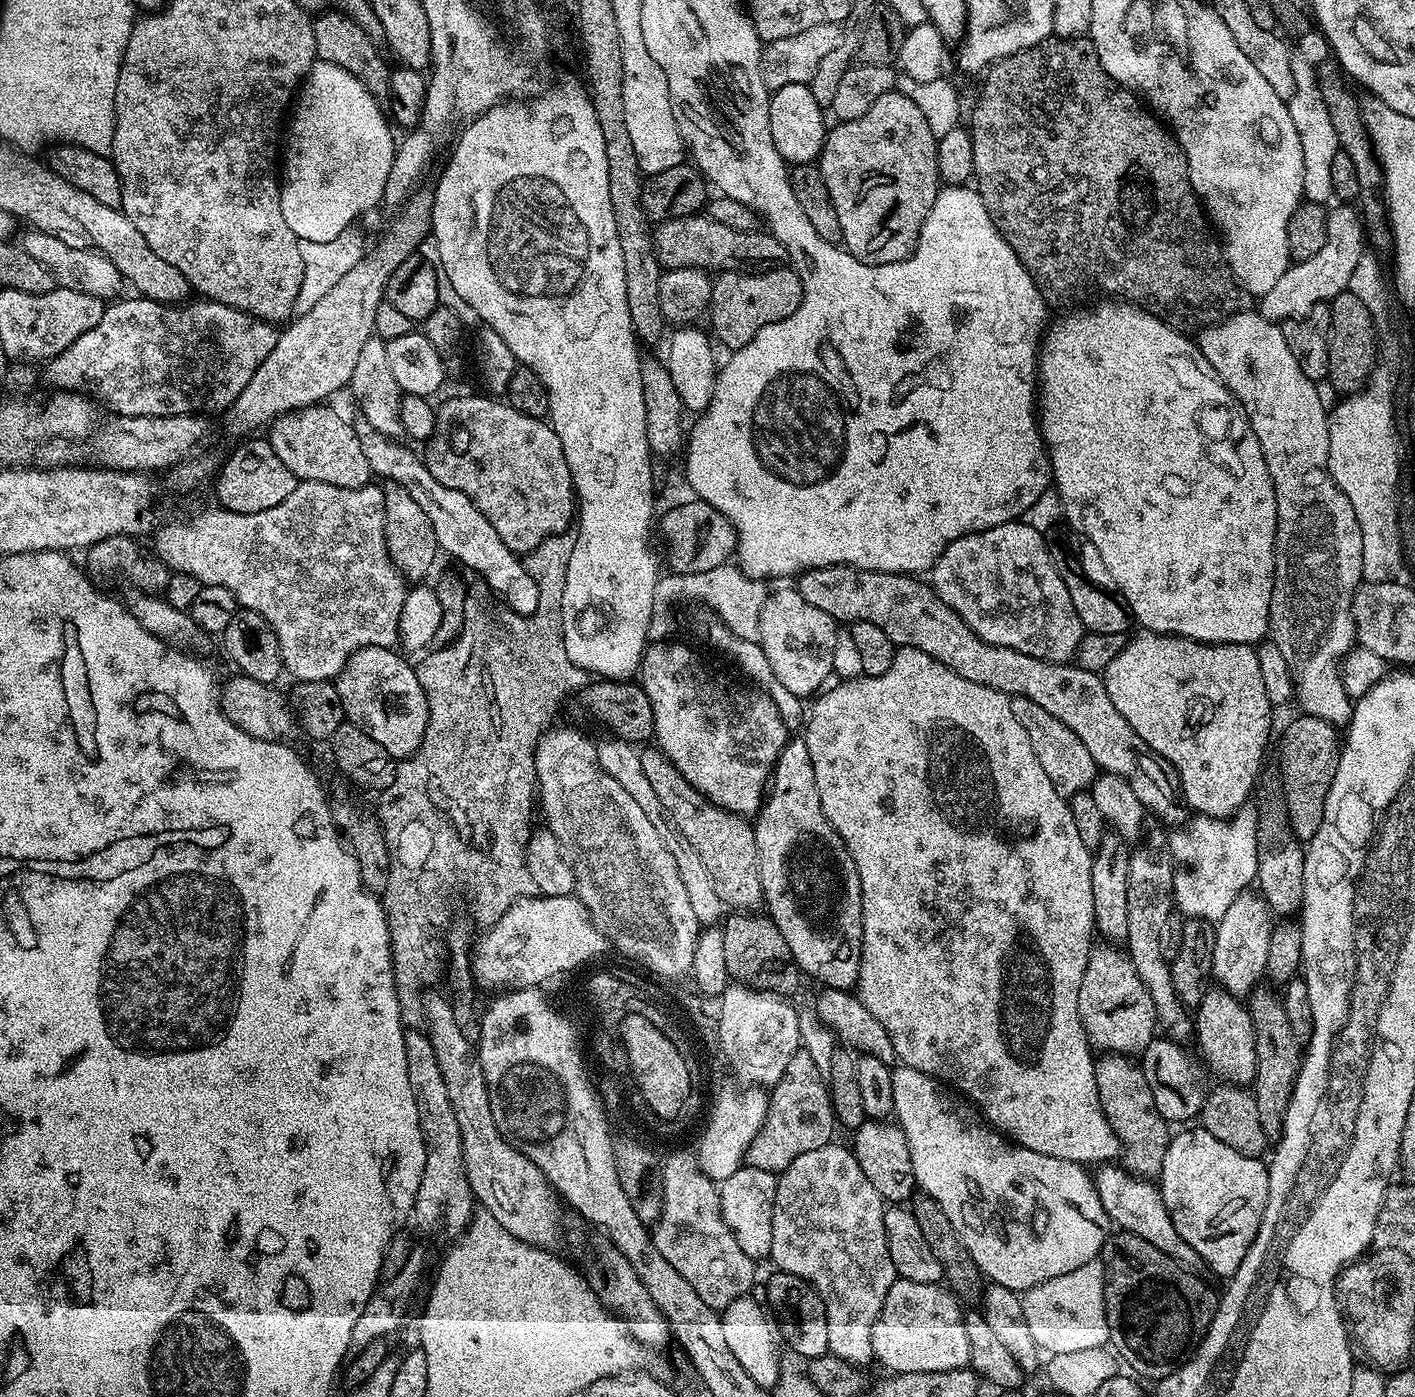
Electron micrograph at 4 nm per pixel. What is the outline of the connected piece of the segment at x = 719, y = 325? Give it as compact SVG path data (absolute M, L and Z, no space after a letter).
M788 266L769 268L767 270L737 270L721 272L712 281L712 302L710 317L712 316L711 331L716 331L715 339L735 350L746 346L762 330L762 326L782 322L782 318L790 318L794 310L802 302L802 282L799 271L788 269Z

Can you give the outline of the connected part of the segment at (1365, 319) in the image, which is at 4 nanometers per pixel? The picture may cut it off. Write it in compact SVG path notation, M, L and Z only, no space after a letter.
M1350 290L1340 292L1330 302L1332 327L1328 329L1328 349L1330 350L1330 366L1327 383L1334 386L1338 394L1351 394L1363 388L1368 375L1378 363L1378 344L1376 348L1376 328L1372 311Z

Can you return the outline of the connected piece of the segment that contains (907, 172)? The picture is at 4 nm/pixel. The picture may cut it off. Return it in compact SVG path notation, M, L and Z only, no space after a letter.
M895 90L882 94L882 98L878 98L878 102L874 102L874 106L870 106L870 110L866 110L866 114L862 114L862 118L845 120L835 126L837 128L829 127L827 129L824 149L820 151L818 157L818 171L828 191L830 207L838 218L840 240L843 247L855 260L860 260L863 264L889 264L904 260L916 249L916 239L922 230L922 222L926 218L930 206L934 206L934 198L938 191L938 177L936 175L937 137L930 134L930 128L926 126L926 118L922 118L922 110L918 110L918 106L914 106L914 102L910 102L910 98L906 98L901 92Z

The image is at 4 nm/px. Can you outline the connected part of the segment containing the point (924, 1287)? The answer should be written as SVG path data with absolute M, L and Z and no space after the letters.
M897 1278L882 1302L882 1310L872 1327L875 1363L889 1373L941 1372L965 1367L972 1355L964 1326L961 1301L940 1284L919 1284Z

